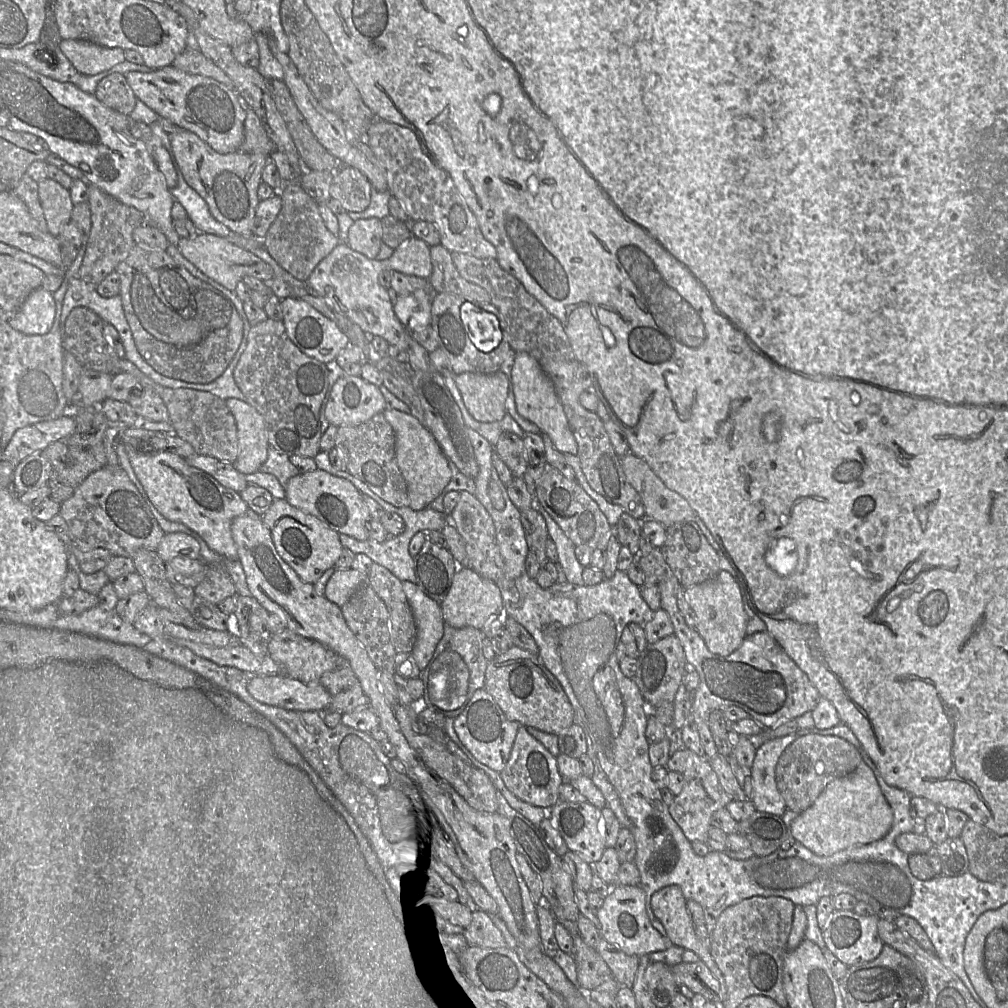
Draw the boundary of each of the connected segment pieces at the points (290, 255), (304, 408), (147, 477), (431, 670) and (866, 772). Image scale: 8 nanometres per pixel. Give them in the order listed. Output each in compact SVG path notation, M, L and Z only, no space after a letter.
M270 156L263 168L261 178L262 182L267 183L276 191L280 190L279 193L282 198L281 210L273 224L270 226L267 234L262 239L262 244L270 256L283 269L296 279L302 282L307 282L316 266L332 252L332 250L340 243L340 240L327 229L319 212L319 204L303 189L300 180L283 181Z
M268 318L250 327L247 346L234 370L234 379L245 395L245 401L263 416L270 448L289 457L316 457L321 451L321 437L330 425L324 416L329 371L326 364L304 354L290 340L282 321Z
M134 442L121 443L146 496L157 511L168 520L181 523L198 533L222 557L238 560L231 524L233 519L250 511L240 493L224 487L210 474L189 465L183 457L169 452L139 454L132 445Z
M444 626L444 634L427 665L420 671L424 683L423 700L429 708L447 717L457 717L467 707L474 692L484 689L485 673L489 661L483 655L482 629Z
M862 761L850 774L831 781L813 804L792 821L789 834L814 854L831 856L855 844L884 838L891 830L893 818L893 810L881 791L875 773Z

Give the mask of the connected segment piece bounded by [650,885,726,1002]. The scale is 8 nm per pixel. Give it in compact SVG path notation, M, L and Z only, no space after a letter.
M670 885L656 891L650 901L654 916L662 923L666 937L675 946L695 952L710 969L721 985L722 1002L726 993L723 975L709 947L697 936L688 911L687 900L679 886Z

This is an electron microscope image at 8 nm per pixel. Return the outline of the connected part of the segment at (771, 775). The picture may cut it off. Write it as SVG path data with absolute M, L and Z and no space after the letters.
M794 733L775 738L756 749L750 769L753 785L752 802L756 810L779 817L782 817L787 810L784 799L776 786L775 769L780 755L797 736Z

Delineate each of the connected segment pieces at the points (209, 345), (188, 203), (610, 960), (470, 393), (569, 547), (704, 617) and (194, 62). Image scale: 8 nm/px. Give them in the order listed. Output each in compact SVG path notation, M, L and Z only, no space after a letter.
M134 246L129 255L116 268L120 277L120 296L126 320L129 324L136 347L143 359L158 373L177 380L195 384L208 384L220 377L235 356L243 338L243 321L246 318L243 301L218 282L209 278L209 283L192 275L184 266L179 264L166 250L147 250Z
M172 160L172 162L178 175L178 184L175 188L171 189L175 201L183 206L188 218L202 233L214 234L226 238L231 233L231 230L215 219L205 200L184 180L175 160Z
M601 938L597 952L606 962L615 980L623 986L632 987L638 969L639 956L630 955Z
M462 373L455 376L455 382L467 410L477 421L496 422L507 414L510 378L506 374Z
M534 507L534 509L538 509L546 521L549 538L556 546L558 564L562 567L563 572L565 573L566 581L578 586L584 585L582 577L584 567L575 556L576 546L547 512L541 507Z
M720 570L713 579L686 588L684 597L696 615L695 630L703 638L710 652L728 656L739 648L747 636L748 616L744 609L740 587L732 574Z
M189 45L172 62L172 66L187 73L212 78L236 91L234 82L212 60L206 57L197 47Z

